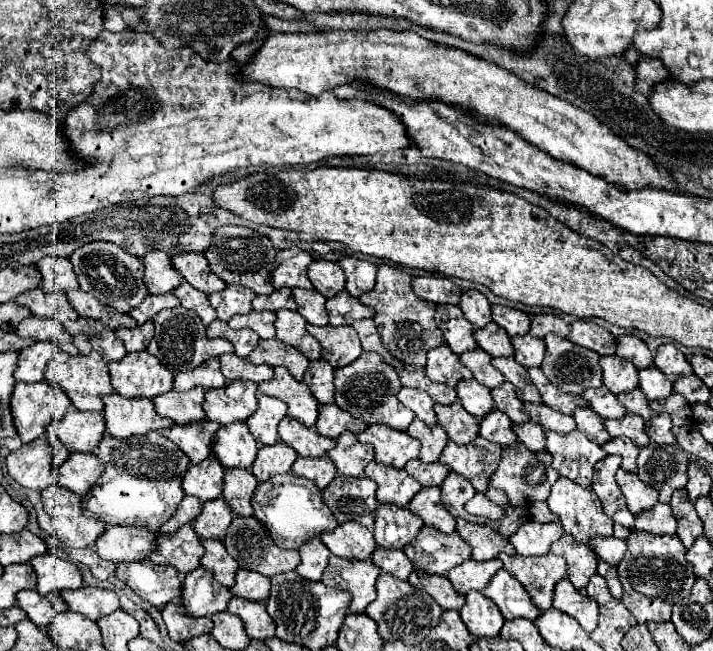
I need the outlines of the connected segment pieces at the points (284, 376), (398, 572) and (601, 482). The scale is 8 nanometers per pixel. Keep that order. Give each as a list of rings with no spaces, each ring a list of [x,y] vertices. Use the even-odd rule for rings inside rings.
[[[274,368],[274,378],[258,386],[260,394],[280,398],[288,404],[288,416],[302,422],[304,426],[314,426],[318,418],[318,400],[310,394],[306,382],[296,380],[286,368]]]
[[[376,548],[374,554],[370,556],[370,560],[382,568],[384,572],[390,572],[392,576],[400,578],[400,580],[408,580],[410,572],[414,570],[412,562],[408,560],[408,556],[404,554],[404,550],[386,550],[386,548]]]
[[[606,456],[594,466],[594,480],[592,490],[598,494],[602,502],[602,510],[612,518],[616,524],[622,524],[626,528],[634,528],[634,514],[630,514],[626,500],[622,498],[622,492],[616,484],[616,470],[620,468],[618,456]]]

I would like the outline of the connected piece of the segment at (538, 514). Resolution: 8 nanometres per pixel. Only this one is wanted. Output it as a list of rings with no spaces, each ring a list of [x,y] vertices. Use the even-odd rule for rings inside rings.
[[[534,502],[530,505],[529,510],[531,518],[538,522],[558,522],[560,520],[554,512],[550,512],[546,502]]]

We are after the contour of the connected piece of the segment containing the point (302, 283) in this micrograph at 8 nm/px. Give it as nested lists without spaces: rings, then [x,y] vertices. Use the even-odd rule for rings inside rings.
[[[286,248],[276,254],[276,268],[272,274],[274,288],[304,288],[312,290],[312,282],[306,278],[306,268],[312,262],[312,254],[300,248]]]

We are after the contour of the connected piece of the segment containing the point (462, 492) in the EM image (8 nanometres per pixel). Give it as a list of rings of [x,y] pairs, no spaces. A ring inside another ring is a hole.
[[[450,472],[448,478],[442,482],[440,486],[442,492],[442,504],[446,506],[446,510],[456,516],[456,518],[464,518],[470,522],[484,524],[484,518],[468,514],[464,510],[464,504],[474,496],[474,486],[470,486],[470,482],[466,478],[462,478],[460,474]]]

